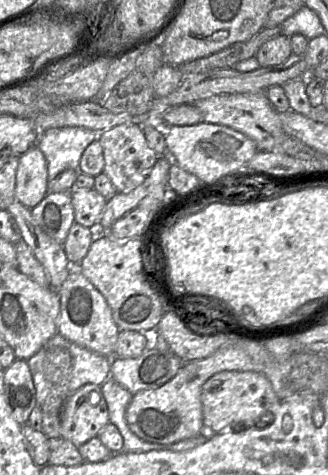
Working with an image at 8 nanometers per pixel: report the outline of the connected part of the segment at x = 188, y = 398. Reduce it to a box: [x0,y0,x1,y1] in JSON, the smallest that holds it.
[126,347,257,445]

